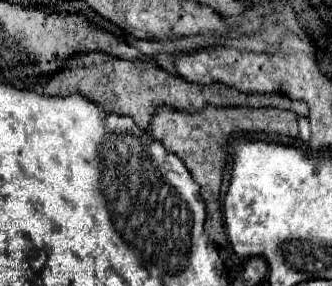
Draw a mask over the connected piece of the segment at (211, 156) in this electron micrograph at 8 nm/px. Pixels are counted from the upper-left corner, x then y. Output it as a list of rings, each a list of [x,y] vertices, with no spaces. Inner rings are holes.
[[[169,107],[157,109],[151,121],[151,135],[169,151],[175,153],[193,179],[201,185],[201,197],[207,203],[207,221],[205,221],[205,233],[211,241],[217,245],[227,245],[225,235],[225,223],[223,213],[219,205],[219,191],[223,181],[223,171],[227,163],[225,145],[229,143],[233,135],[257,135],[257,133],[275,133],[275,135],[287,135],[291,139],[299,139],[299,127],[297,117],[291,111],[281,109],[247,109],[247,107],[205,107],[197,113],[185,113],[175,111]]]

